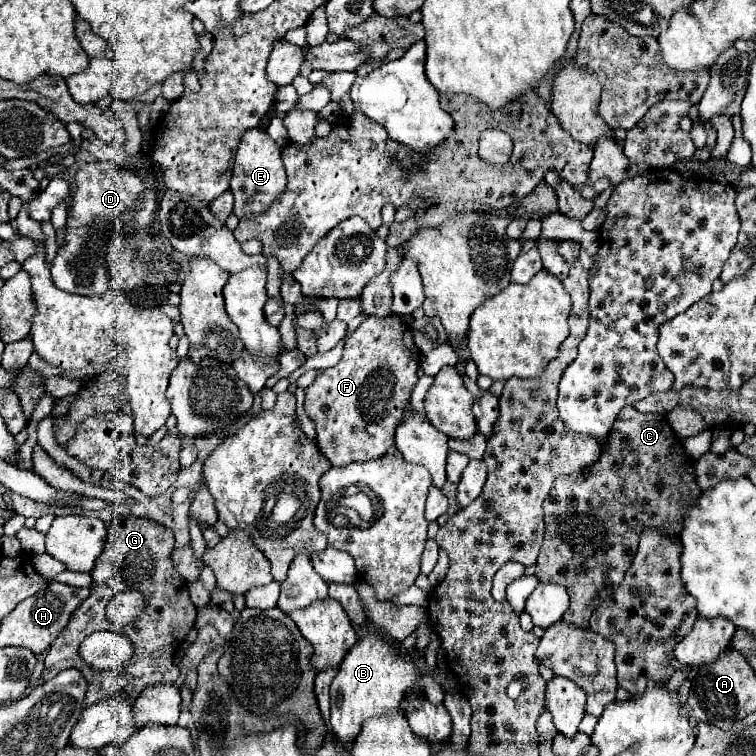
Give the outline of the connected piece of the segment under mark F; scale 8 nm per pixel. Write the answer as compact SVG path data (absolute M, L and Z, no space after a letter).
M398 315L382 319L364 319L360 327L346 339L344 353L338 365L322 369L314 383L306 387L304 409L316 425L318 449L330 459L332 465L348 465L354 461L368 461L384 455L394 445L394 431L402 423L404 407L410 403L410 393L418 381L421 353L418 351L412 329L402 323Z

